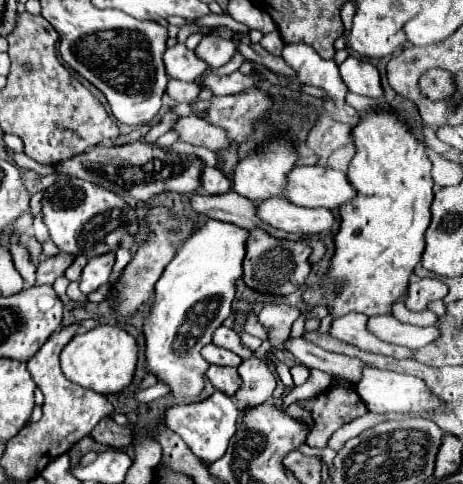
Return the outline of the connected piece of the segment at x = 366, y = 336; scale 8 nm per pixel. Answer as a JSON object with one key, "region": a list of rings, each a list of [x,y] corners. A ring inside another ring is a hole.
{"region":[[[350,312],[344,314],[340,318],[336,318],[330,324],[330,334],[342,342],[354,344],[362,350],[370,350],[376,354],[384,354],[384,356],[392,356],[392,358],[412,358],[412,350],[404,348],[404,346],[396,346],[396,344],[388,344],[378,340],[374,334],[370,334],[366,330],[366,314],[360,312]]]}

